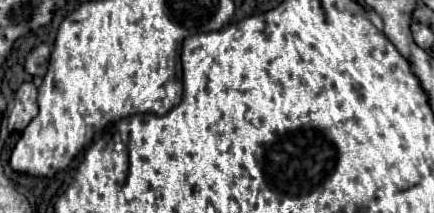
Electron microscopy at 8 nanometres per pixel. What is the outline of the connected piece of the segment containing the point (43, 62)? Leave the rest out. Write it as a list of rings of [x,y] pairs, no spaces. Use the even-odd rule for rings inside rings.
[[[39,44],[35,50],[31,50],[31,54],[25,60],[25,70],[31,76],[45,76],[47,66],[49,66],[49,54],[51,48],[47,44]]]

